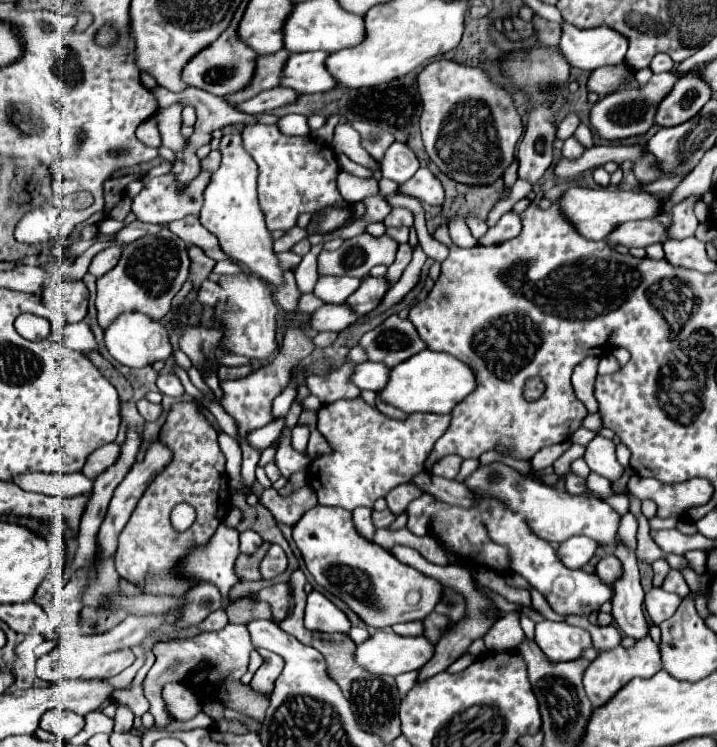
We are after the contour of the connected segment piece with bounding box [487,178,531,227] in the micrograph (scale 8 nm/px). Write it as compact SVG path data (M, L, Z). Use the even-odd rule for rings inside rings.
M518 178L511 188L510 196L505 199L505 201L501 201L501 203L497 203L497 207L493 207L493 211L491 211L491 215L489 215L489 219L487 219L487 223L489 223L489 227L491 225L495 225L497 223L497 219L503 215L503 213L507 213L509 209L513 209L513 205L519 202L520 200L527 197L530 193L531 184L526 180L521 180Z

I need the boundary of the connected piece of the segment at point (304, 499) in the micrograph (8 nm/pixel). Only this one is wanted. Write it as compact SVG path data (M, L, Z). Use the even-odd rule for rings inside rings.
M309 485L299 487L289 495L279 495L271 487L271 489L265 489L259 503L265 505L277 521L291 527L291 525L295 525L295 521L299 521L299 515L303 515L307 509L317 505L317 495Z

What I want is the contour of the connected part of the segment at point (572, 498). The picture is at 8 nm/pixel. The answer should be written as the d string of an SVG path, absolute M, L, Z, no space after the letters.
M503 463L479 467L465 483L471 489L477 489L483 495L487 495L487 499L501 499L513 511L521 513L527 519L533 533L543 537L549 543L563 543L565 539L569 539L573 535L585 535L589 539L597 541L599 545L617 543L617 529L619 529L621 515L615 513L601 499L591 499L591 497L583 497L583 495L569 495L565 491L551 489L533 477L519 475L515 469L511 469Z

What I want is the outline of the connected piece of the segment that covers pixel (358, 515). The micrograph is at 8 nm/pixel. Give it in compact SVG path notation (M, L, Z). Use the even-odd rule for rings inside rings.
M355 509L353 511L353 523L355 523L355 529L359 531L359 535L363 535L365 539L373 539L375 535L375 525L373 525L373 519L371 519L371 513L373 509Z

